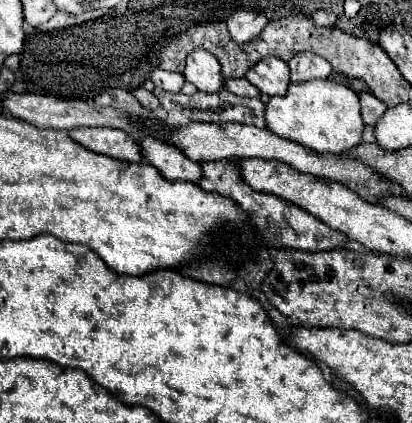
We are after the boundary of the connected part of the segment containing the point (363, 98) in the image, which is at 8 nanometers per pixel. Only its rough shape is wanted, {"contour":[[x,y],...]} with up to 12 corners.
{"contour":[[358,93],[364,125],[374,129],[386,105],[372,93]]}

